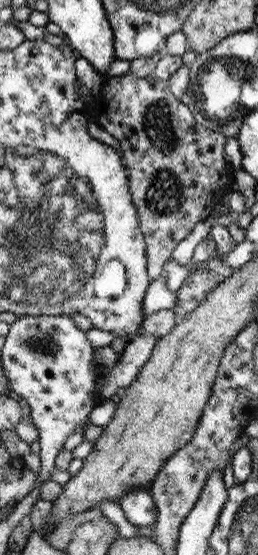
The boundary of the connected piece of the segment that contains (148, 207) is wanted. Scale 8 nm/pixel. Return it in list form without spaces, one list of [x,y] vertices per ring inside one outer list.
[[[127,72],[121,76],[108,77],[99,89],[99,93],[101,93],[99,103],[101,103],[103,107],[105,106],[105,118],[109,121],[109,123],[103,123],[101,129],[105,129],[105,131],[111,133],[111,135],[119,141],[119,145],[121,145],[123,165],[127,168],[128,176],[131,180],[131,189],[133,190],[134,202],[137,206],[141,229],[143,234],[146,234],[147,257],[149,258],[147,269],[150,270],[151,281],[155,281],[157,277],[162,275],[164,262],[170,259],[173,248],[193,231],[193,228],[201,219],[205,219],[207,215],[211,215],[213,209],[215,209],[215,205],[220,203],[219,199],[211,199],[213,191],[215,191],[217,187],[227,185],[227,183],[231,181],[231,173],[229,173],[229,167],[227,167],[227,161],[225,161],[225,155],[223,155],[223,145],[225,145],[226,135],[212,129],[207,129],[206,126],[199,123],[197,119],[194,118],[193,111],[175,97],[173,91],[170,89],[170,82],[168,80],[161,81],[161,79],[155,77],[154,74],[147,75],[147,77],[135,77],[133,73]]]

